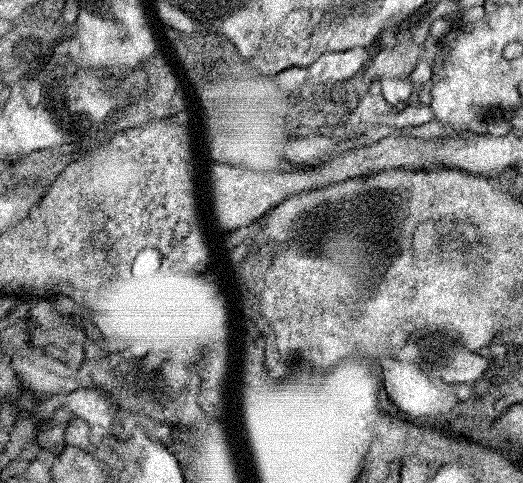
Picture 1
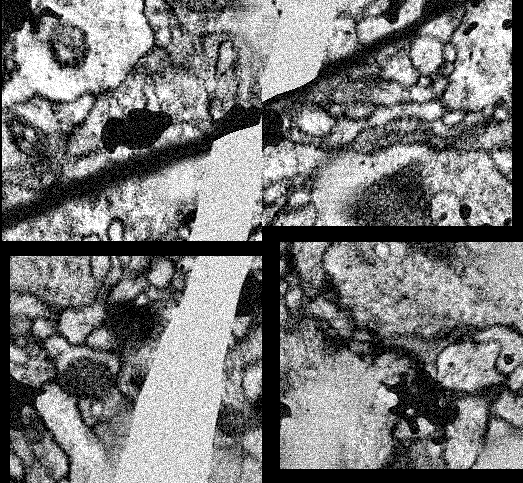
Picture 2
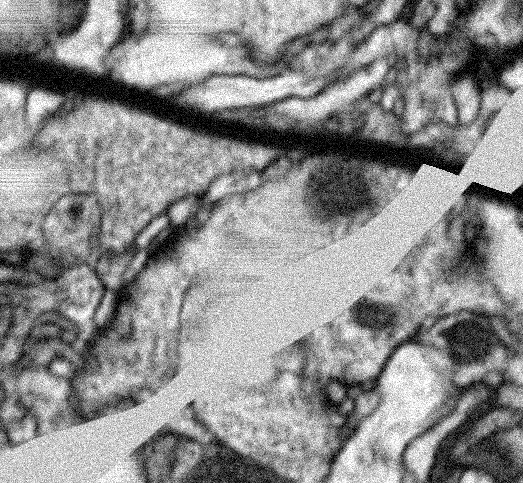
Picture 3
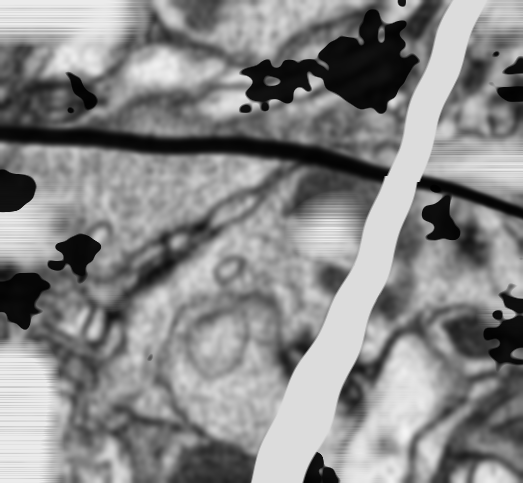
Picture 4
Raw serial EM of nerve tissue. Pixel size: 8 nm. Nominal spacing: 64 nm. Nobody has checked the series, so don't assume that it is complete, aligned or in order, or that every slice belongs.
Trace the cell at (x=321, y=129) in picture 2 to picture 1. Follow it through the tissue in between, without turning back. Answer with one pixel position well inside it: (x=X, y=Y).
(x=310, y=151)

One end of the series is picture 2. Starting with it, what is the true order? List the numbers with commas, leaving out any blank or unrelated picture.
2, 1, 4, 3

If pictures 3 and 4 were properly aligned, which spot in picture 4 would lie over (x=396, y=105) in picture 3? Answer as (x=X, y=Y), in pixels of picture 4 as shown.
(x=401, y=108)

